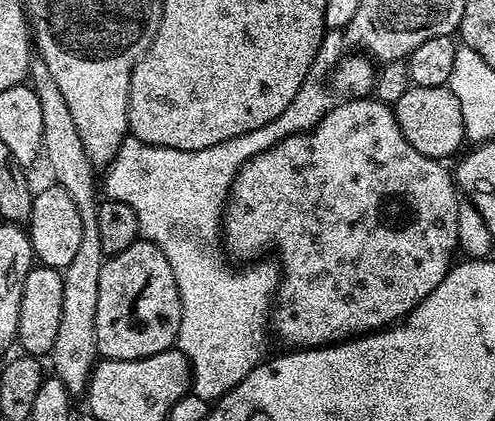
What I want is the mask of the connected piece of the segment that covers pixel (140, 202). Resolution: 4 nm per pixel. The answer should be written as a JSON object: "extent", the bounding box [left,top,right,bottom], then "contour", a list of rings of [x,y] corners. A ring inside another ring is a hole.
{"extent":[102,31,342,402],"contour":[[[325,31],[322,46],[298,94],[294,94],[290,106],[286,106],[286,110],[282,110],[282,114],[278,114],[274,122],[266,122],[266,126],[258,126],[258,130],[243,132],[206,150],[174,150],[162,146],[150,146],[135,138],[125,138],[112,163],[107,165],[105,172],[108,173],[102,176],[103,195],[109,200],[126,202],[130,210],[134,210],[138,218],[140,236],[157,244],[166,254],[170,270],[174,270],[182,306],[176,344],[181,354],[188,359],[192,371],[191,391],[203,400],[209,402],[219,400],[231,388],[238,386],[238,382],[242,382],[242,378],[246,378],[246,374],[250,374],[250,370],[257,368],[265,359],[264,351],[268,348],[268,336],[270,340],[270,309],[274,303],[276,290],[280,287],[282,275],[280,265],[275,259],[260,258],[255,262],[245,263],[248,264],[245,268],[231,268],[224,261],[225,253],[221,244],[222,217],[224,206],[228,202],[228,193],[232,190],[232,179],[251,156],[257,156],[282,138],[299,132],[308,132],[332,108],[334,96],[328,83],[334,65],[341,59],[340,48],[342,49],[341,37],[335,31]]]}

